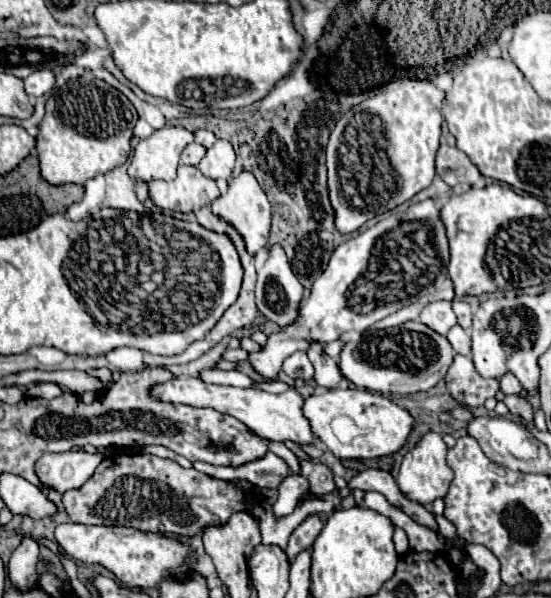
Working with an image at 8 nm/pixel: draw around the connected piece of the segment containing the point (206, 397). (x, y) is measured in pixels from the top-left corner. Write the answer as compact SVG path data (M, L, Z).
M171 378L163 384L151 386L151 398L171 404L189 404L195 408L213 408L217 412L241 420L243 424L247 424L247 428L251 428L255 434L267 440L275 440L275 442L291 440L295 444L311 444L315 440L309 420L303 416L303 396L295 388L289 388L283 394L269 394L253 388L215 386L203 382L201 378Z

